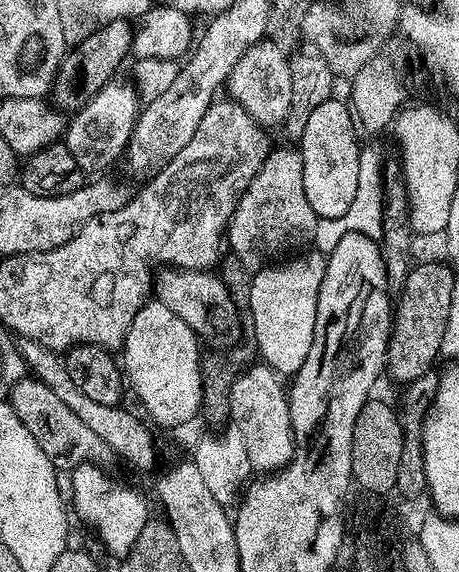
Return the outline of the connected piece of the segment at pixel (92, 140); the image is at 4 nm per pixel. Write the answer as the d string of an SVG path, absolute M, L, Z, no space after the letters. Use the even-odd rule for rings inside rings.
M117 79L110 81L90 101L76 110L63 134L64 145L71 151L71 155L75 155L75 163L79 163L86 174L100 174L97 173L100 169L115 164L120 157L122 160L129 148L139 112L139 96L132 84L120 85L119 82Z

